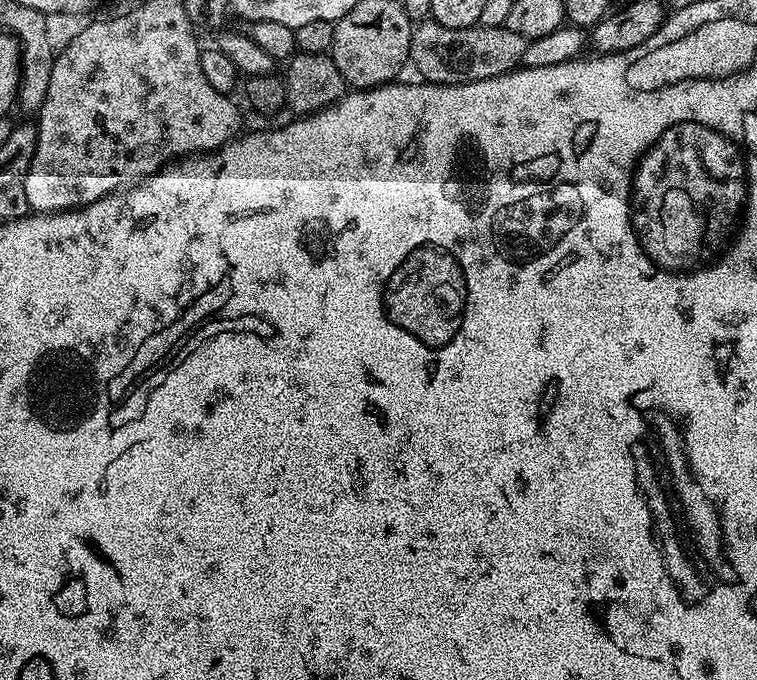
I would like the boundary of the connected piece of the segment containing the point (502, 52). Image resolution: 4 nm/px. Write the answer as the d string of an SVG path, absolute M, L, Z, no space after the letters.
M429 18L413 27L408 59L411 67L416 67L420 75L417 77L429 84L482 82L486 78L498 78L521 67L522 53L526 51L528 42L522 38L522 34L514 34L514 30L503 26L451 28Z

